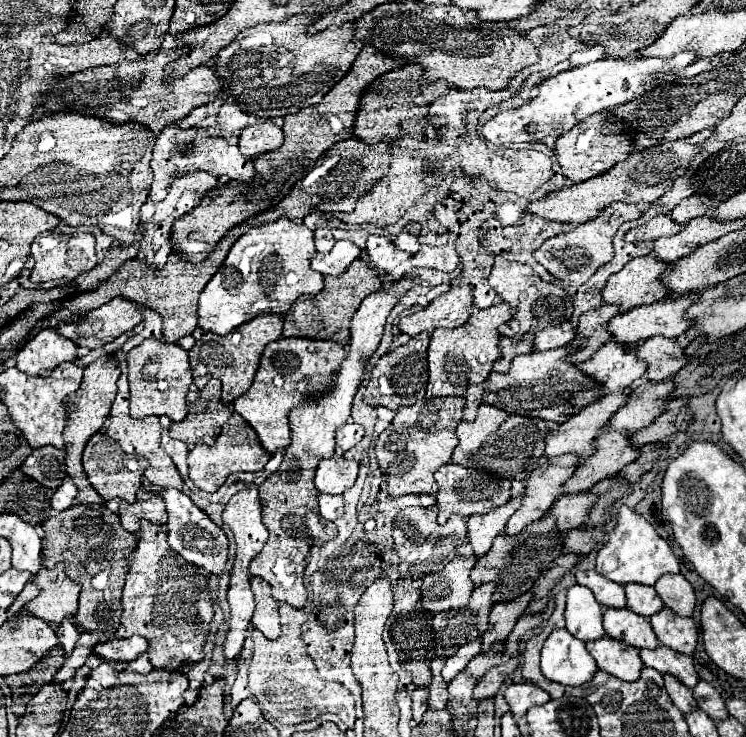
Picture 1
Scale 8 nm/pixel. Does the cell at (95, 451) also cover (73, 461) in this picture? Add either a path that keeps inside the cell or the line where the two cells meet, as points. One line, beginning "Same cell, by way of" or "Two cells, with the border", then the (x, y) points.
Two cells, with the border (100, 433), (93, 435), (89, 439), (83, 451), (82, 464), (91, 485), (101, 495), (104, 502)

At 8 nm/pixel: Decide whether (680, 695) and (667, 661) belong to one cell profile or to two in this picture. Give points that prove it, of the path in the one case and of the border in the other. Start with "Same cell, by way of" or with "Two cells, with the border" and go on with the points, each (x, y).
Two cells, with the border (664, 676), (666, 674), (672, 675), (678, 679), (678, 682), (692, 690)

